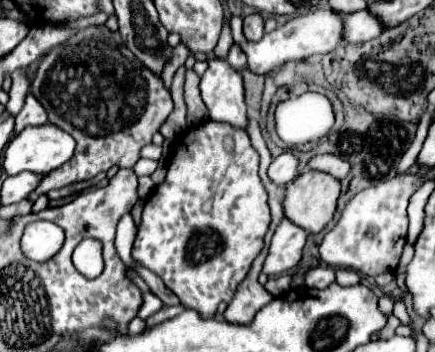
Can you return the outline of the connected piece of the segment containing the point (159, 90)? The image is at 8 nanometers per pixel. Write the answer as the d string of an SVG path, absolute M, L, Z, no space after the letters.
M105 25L99 27L87 27L85 31L77 33L71 37L65 45L59 45L57 49L49 51L35 73L35 79L31 81L31 93L37 97L37 101L47 109L49 123L59 125L65 129L75 141L75 157L67 161L67 165L61 165L55 169L55 173L49 173L39 189L29 195L31 201L35 201L41 193L47 193L51 189L61 189L65 185L83 181L83 179L93 179L101 171L109 171L113 165L119 169L133 167L141 159L141 149L151 143L151 137L155 131L161 127L161 123L169 117L173 111L173 101L171 93L163 87L161 77L155 77L149 69L143 69L139 65L139 59L123 45L119 33L109 31Z

